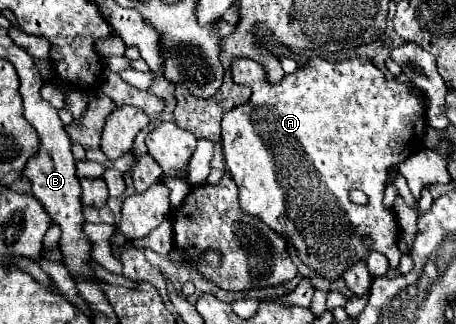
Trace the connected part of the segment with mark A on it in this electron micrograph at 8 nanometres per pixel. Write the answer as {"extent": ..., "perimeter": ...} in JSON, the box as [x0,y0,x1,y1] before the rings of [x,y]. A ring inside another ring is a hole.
{"extent":[222,56,424,280],"perimeter":[[[244,56],[234,58],[231,73],[235,83],[252,88],[250,100],[232,108],[222,118],[224,158],[238,186],[240,208],[290,240],[298,258],[322,278],[336,280],[358,260],[368,258],[370,250],[362,244],[362,236],[370,236],[372,250],[382,252],[390,268],[396,270],[402,256],[398,250],[400,226],[394,210],[384,206],[384,188],[390,168],[418,152],[424,140],[424,92],[416,86],[408,88],[404,82],[388,80],[364,56],[342,62],[310,58],[306,64],[298,64],[294,74],[284,74],[280,84],[266,82],[264,68]],[[350,188],[364,190],[368,196],[366,206],[358,206],[348,198]]]}

